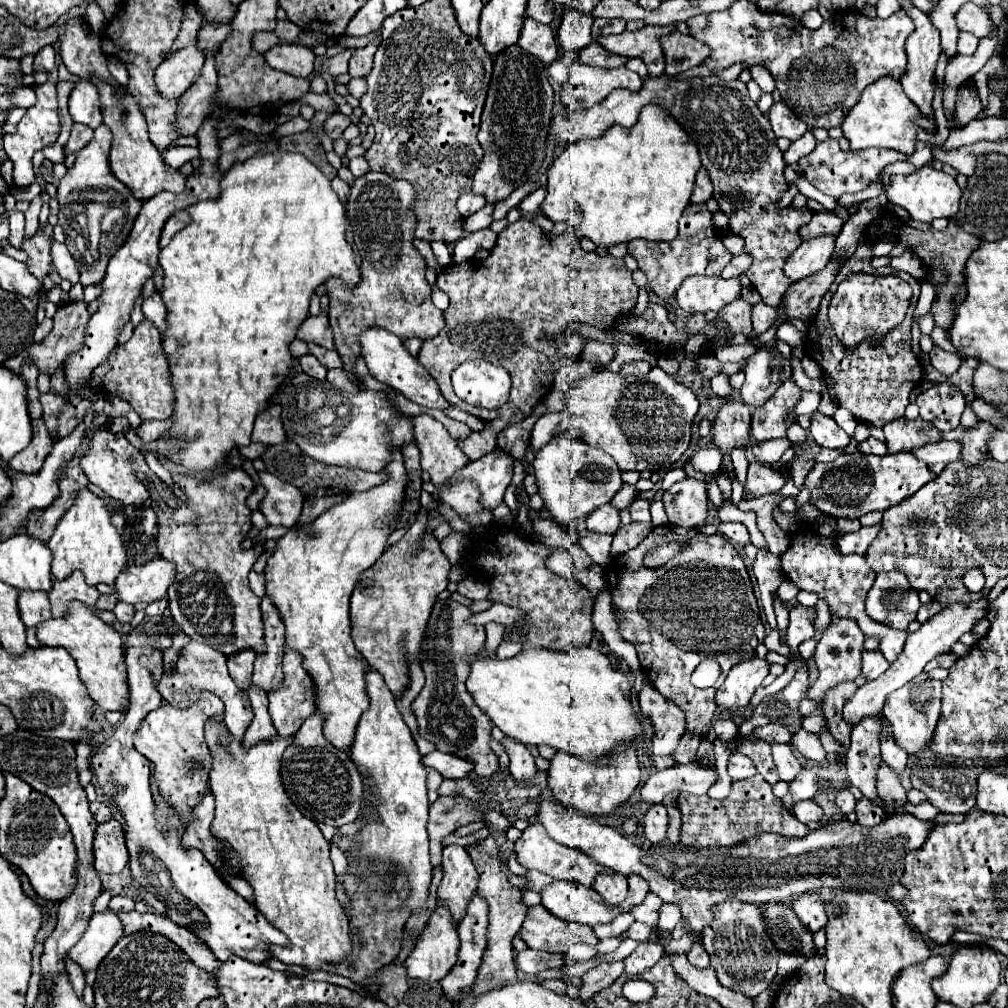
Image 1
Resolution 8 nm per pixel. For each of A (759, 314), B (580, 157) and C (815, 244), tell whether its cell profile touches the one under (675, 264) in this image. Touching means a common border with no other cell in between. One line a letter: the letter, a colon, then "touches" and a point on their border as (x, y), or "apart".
A: apart
B: touches (663, 241)
C: apart

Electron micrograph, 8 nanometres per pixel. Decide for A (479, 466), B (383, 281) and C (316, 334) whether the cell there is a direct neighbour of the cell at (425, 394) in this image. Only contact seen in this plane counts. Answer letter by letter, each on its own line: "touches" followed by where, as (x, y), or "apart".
A: apart
B: touches (380, 328)
C: apart

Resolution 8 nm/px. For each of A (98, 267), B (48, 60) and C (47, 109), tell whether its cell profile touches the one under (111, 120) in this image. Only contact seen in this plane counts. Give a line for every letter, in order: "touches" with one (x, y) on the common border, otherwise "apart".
A: touches (110, 167)
B: apart
C: apart

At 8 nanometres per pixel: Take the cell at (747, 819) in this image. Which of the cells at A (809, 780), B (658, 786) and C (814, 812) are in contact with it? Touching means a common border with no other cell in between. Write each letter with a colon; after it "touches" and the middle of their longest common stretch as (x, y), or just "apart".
A: touches (783, 806)
B: touches (692, 793)
C: touches (797, 818)

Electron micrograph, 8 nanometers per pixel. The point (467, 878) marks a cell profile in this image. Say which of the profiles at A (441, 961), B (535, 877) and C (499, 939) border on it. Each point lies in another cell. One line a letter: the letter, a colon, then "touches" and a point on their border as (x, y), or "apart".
A: touches (449, 913)
B: apart
C: touches (474, 868)

